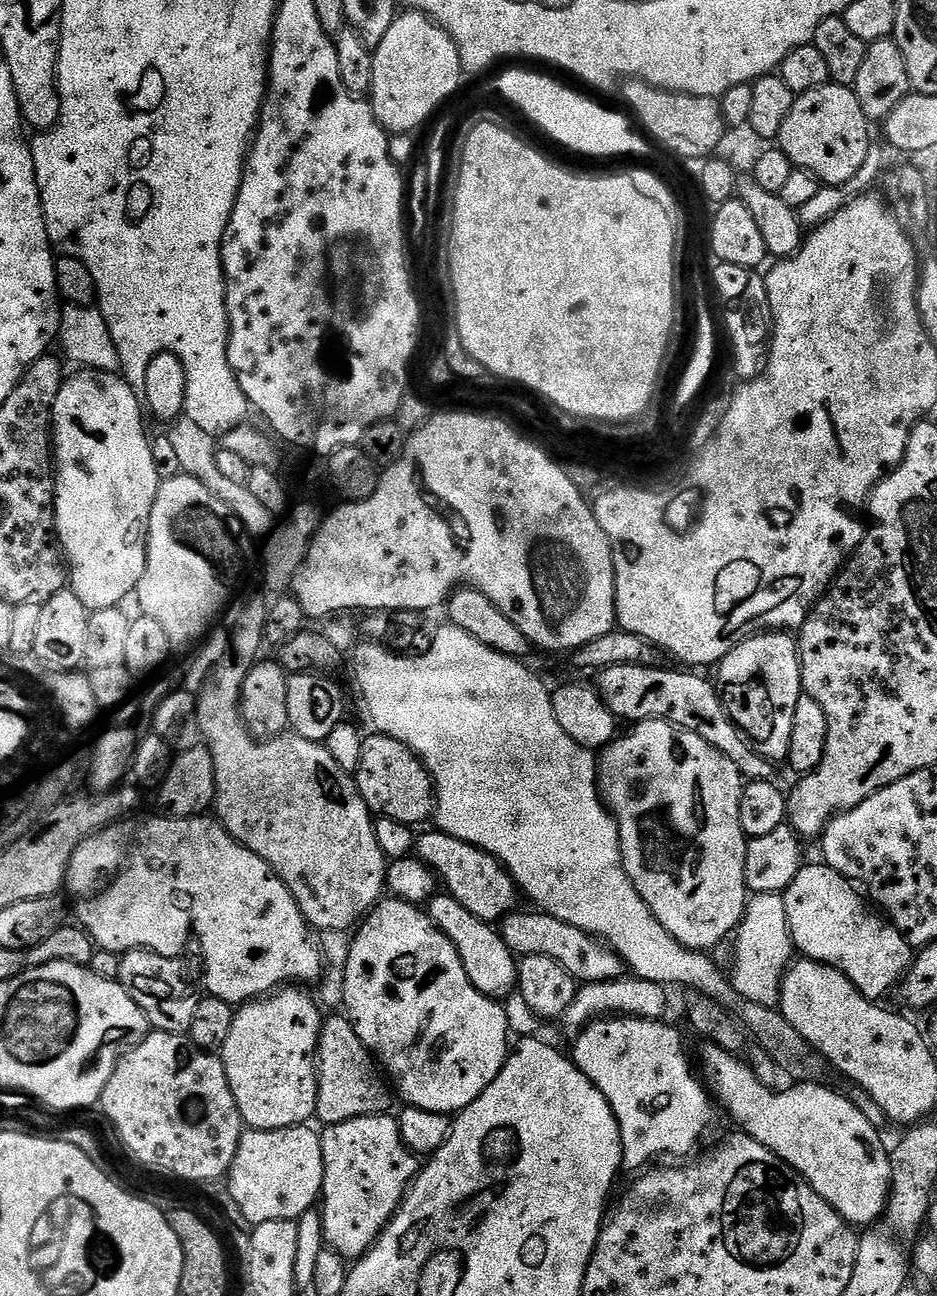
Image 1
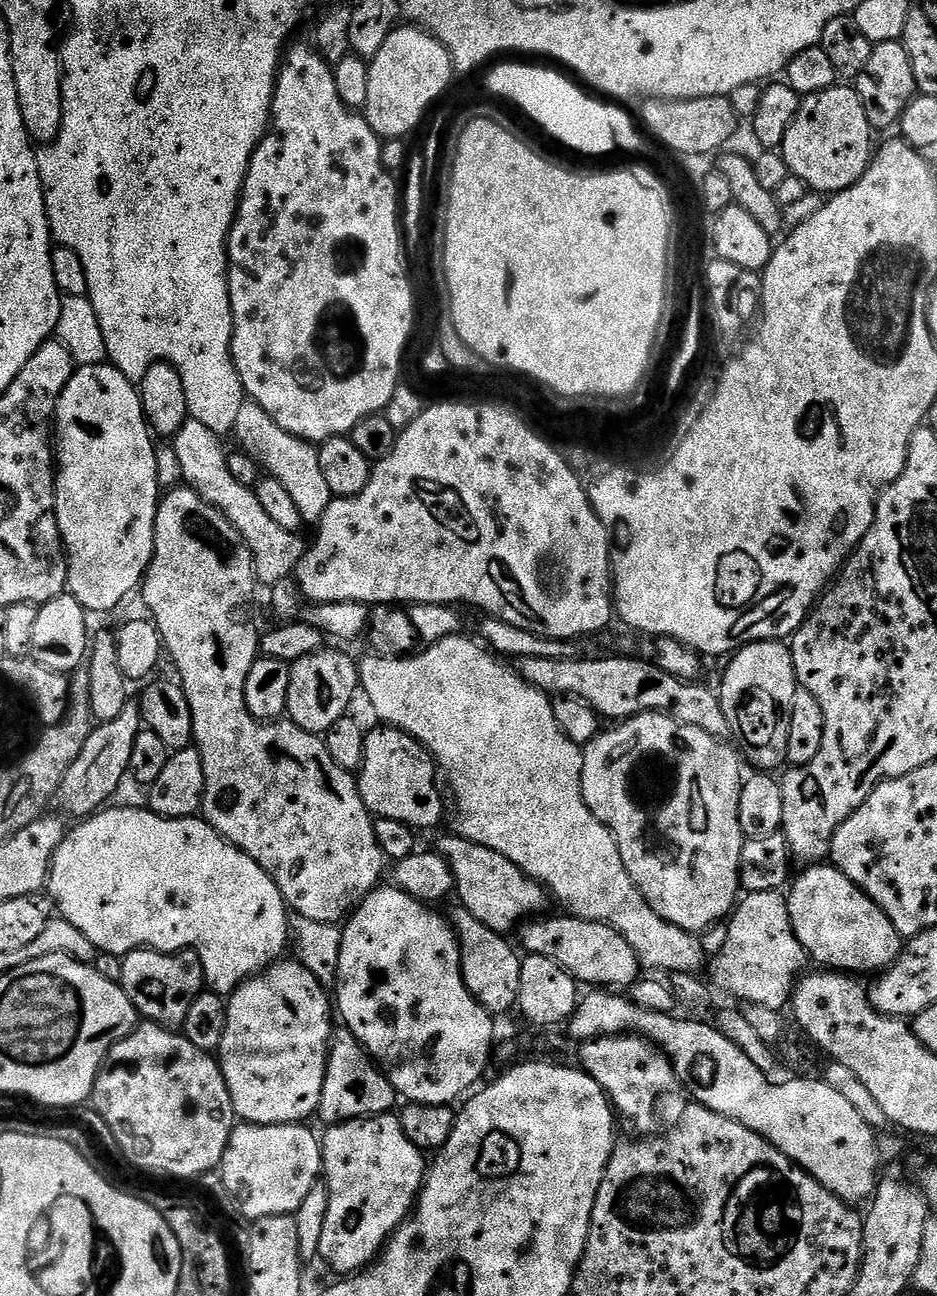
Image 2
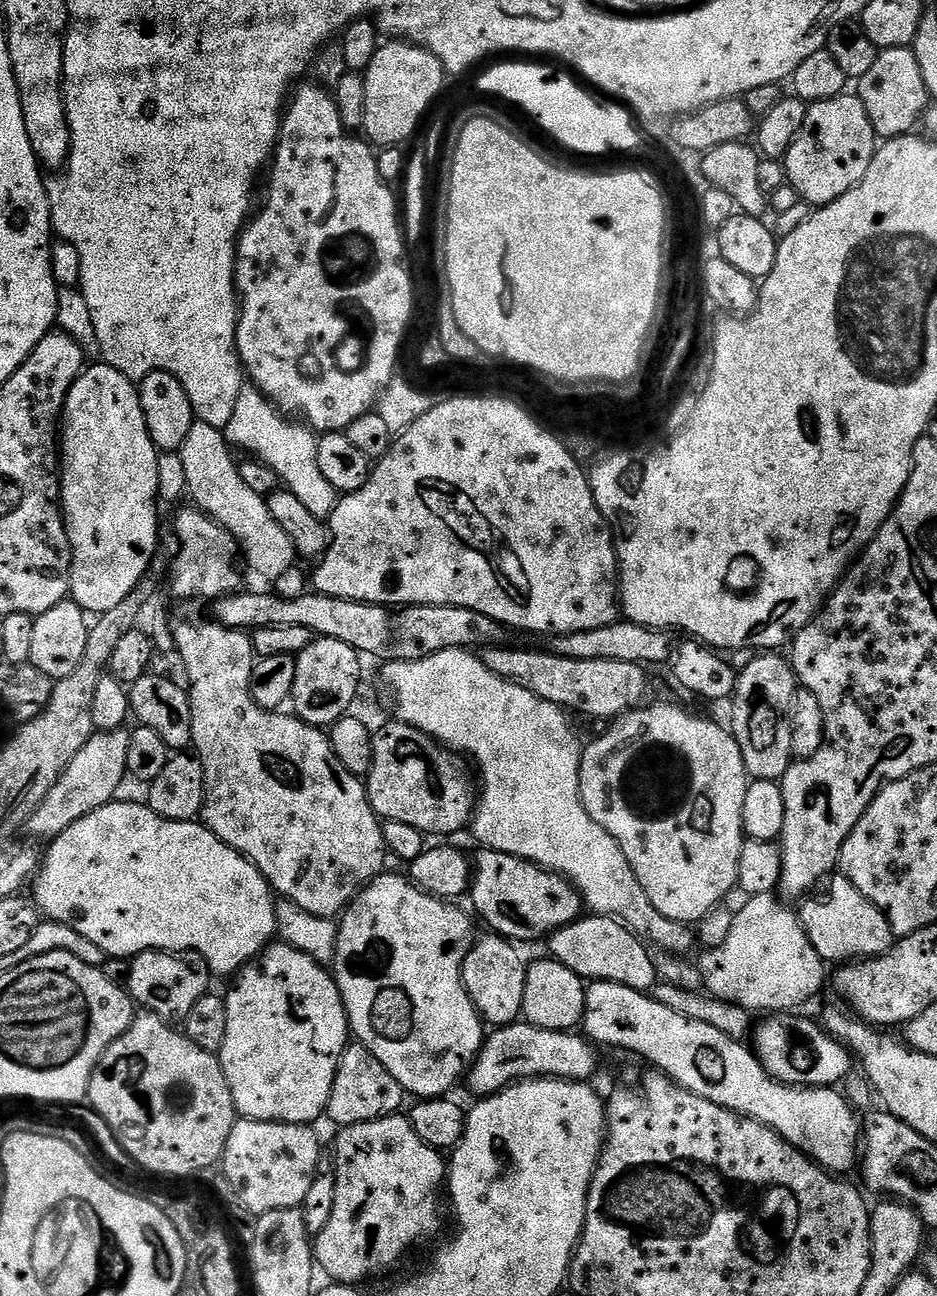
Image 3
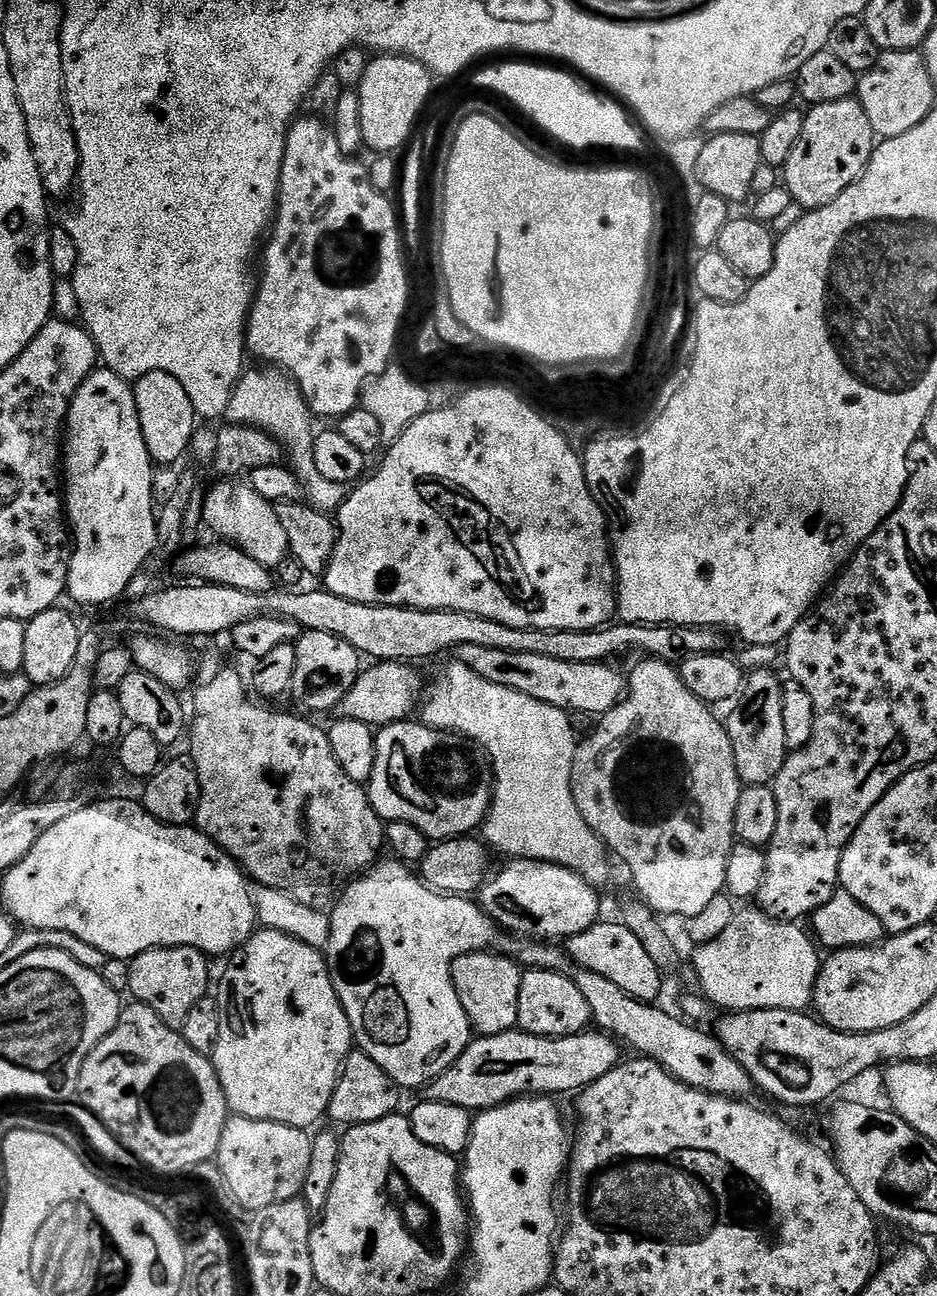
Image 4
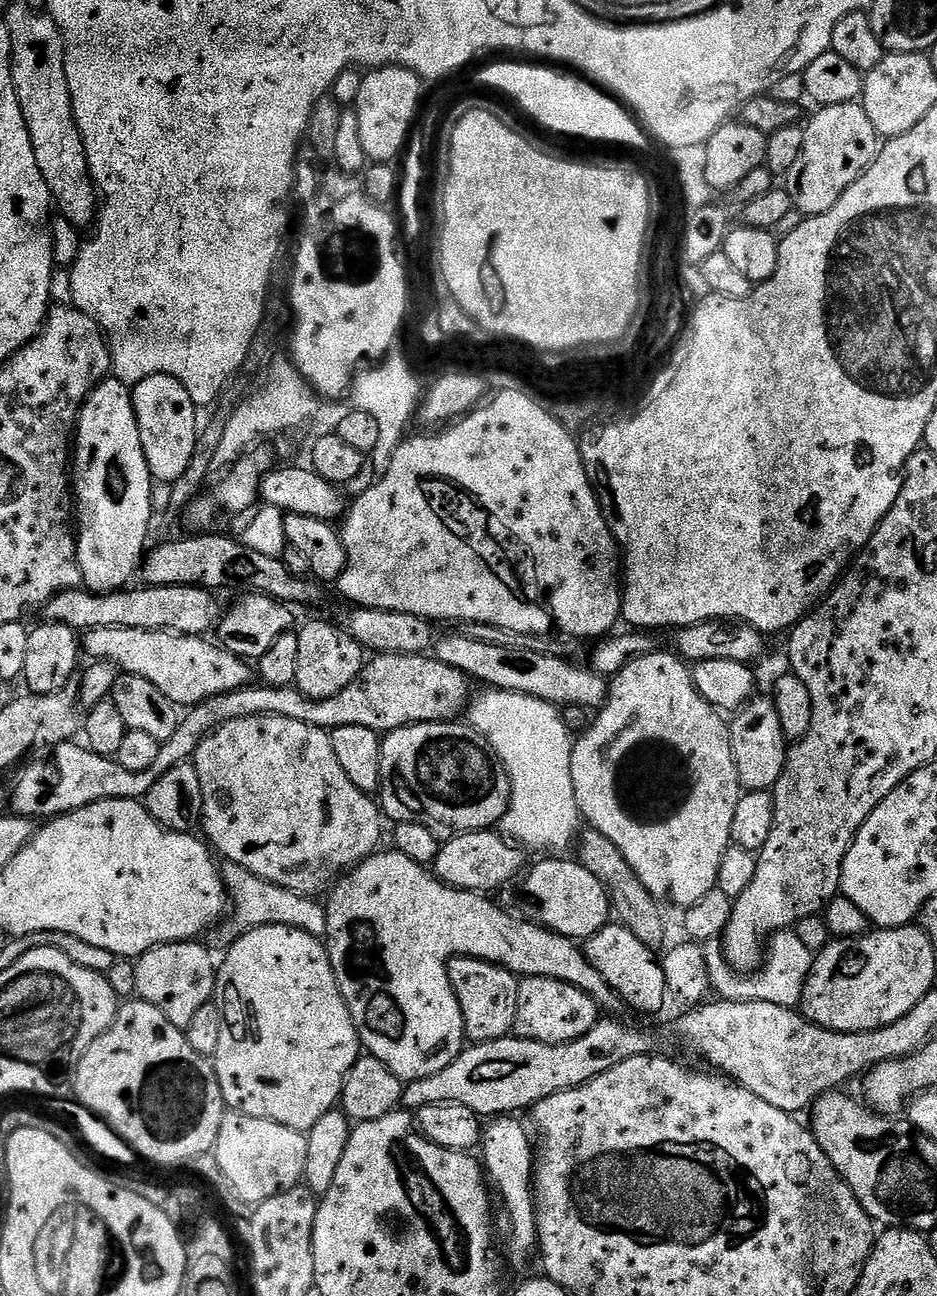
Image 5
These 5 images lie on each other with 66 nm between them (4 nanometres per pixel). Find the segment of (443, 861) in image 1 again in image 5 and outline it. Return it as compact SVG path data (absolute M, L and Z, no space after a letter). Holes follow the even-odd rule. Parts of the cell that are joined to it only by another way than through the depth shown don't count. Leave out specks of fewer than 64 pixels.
M540 858L533 868L531 865L527 869L516 892L516 904L520 907L518 912L523 919L557 932L567 940L583 942L609 924L613 915L612 901L608 899L604 884L598 882L598 878L594 878L579 859L560 859L564 858Z

